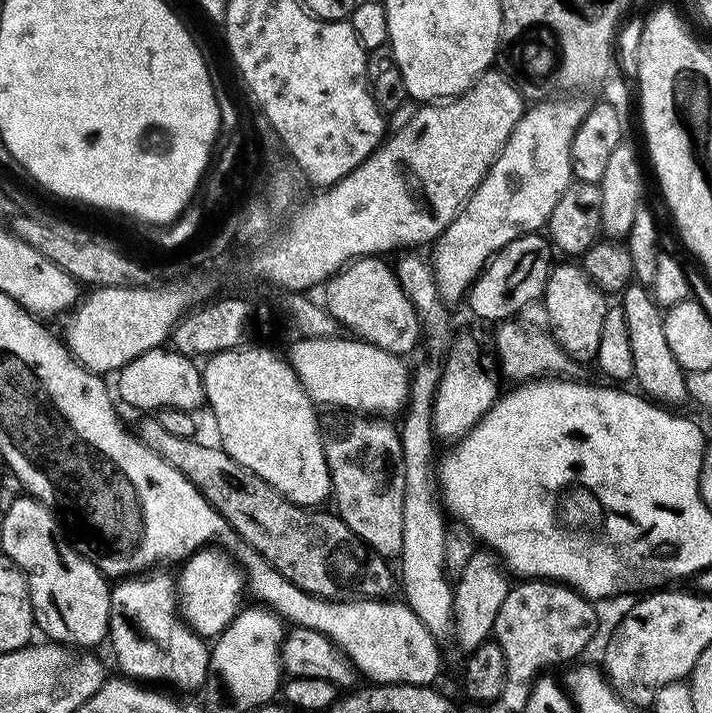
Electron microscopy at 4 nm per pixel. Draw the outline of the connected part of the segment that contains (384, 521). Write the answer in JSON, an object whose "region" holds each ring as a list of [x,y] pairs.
{"region":[[[340,414],[332,425],[323,429],[324,453],[326,454],[326,466],[330,470],[330,478],[332,479],[332,495],[331,499],[336,500],[334,511],[346,522],[346,526],[350,526],[350,530],[354,530],[354,534],[358,534],[358,538],[362,538],[362,542],[366,542],[369,548],[377,556],[385,558],[396,558],[402,550],[403,536],[403,448],[400,441],[400,433],[395,423],[389,422],[384,418],[373,418],[367,414]]]}

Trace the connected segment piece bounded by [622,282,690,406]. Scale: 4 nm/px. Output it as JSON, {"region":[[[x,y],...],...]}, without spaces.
{"region":[[[632,282],[622,293],[622,311],[626,318],[626,328],[632,343],[634,358],[634,380],[640,383],[639,391],[653,401],[666,406],[676,406],[690,396],[690,380],[682,366],[674,358],[670,346],[666,342],[666,326],[664,312],[653,299],[653,293],[645,285]]]}

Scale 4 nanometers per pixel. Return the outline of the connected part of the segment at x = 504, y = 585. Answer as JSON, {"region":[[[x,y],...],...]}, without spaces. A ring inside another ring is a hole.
{"region":[[[476,550],[460,576],[455,577],[452,589],[452,627],[451,635],[456,636],[456,644],[464,654],[472,652],[478,645],[493,635],[498,610],[506,602],[510,580],[501,561],[491,551]]]}

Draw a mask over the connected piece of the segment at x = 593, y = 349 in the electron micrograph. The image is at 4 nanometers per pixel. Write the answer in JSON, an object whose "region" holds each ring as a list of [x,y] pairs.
{"region":[[[576,262],[568,263],[572,264],[560,264],[557,268],[555,265],[549,271],[542,305],[548,311],[548,324],[552,327],[548,327],[550,335],[572,360],[584,366],[587,360],[588,363],[595,361],[598,354],[598,345],[602,343],[602,326],[606,322],[610,300],[583,267],[579,268]]]}

